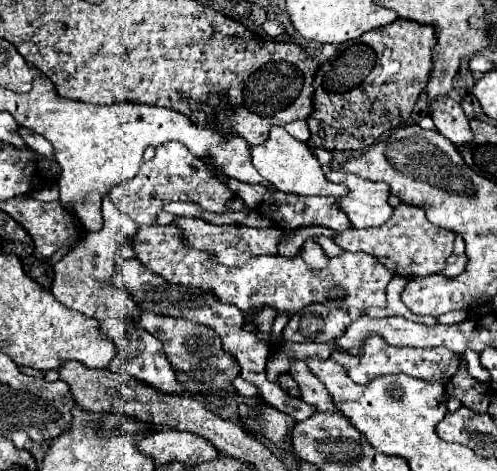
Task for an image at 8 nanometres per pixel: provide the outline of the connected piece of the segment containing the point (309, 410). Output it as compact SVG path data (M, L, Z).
M138 258L128 260L126 264L122 264L108 280L104 280L106 284L112 284L116 288L126 290L132 300L136 302L138 312L148 310L148 312L162 312L160 316L172 316L172 318L186 318L192 320L196 324L208 326L212 328L220 338L222 338L222 348L224 352L232 354L232 358L236 360L236 364L240 366L240 376L252 384L258 386L262 398L274 406L276 410L292 416L296 422L306 420L308 416L312 416L316 412L314 406L302 402L300 398L292 398L288 392L284 392L278 384L268 382L266 378L266 360L268 360L268 346L258 342L258 338L252 332L244 332L244 320L242 320L242 312L240 308L232 306L232 304L224 304L220 300L216 300L216 296L212 296L210 292L204 292L202 288L184 288L184 286L176 286L176 284L168 284L168 280L164 280L162 276L156 276L152 270L144 268L144 264L140 264Z

